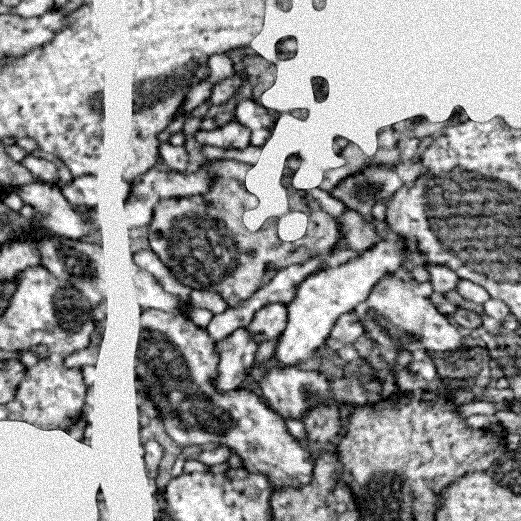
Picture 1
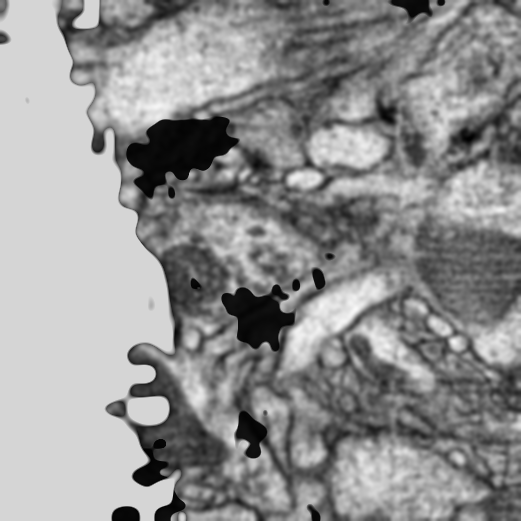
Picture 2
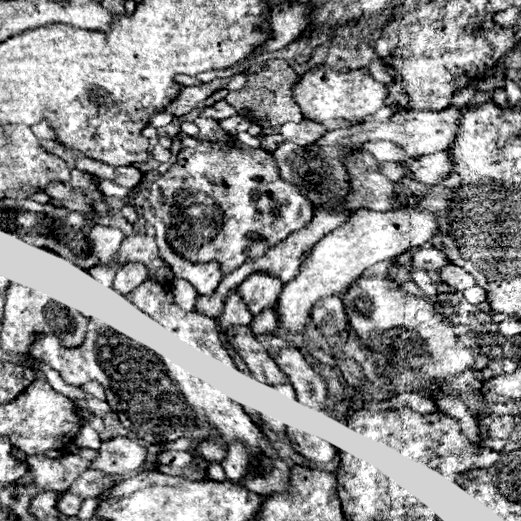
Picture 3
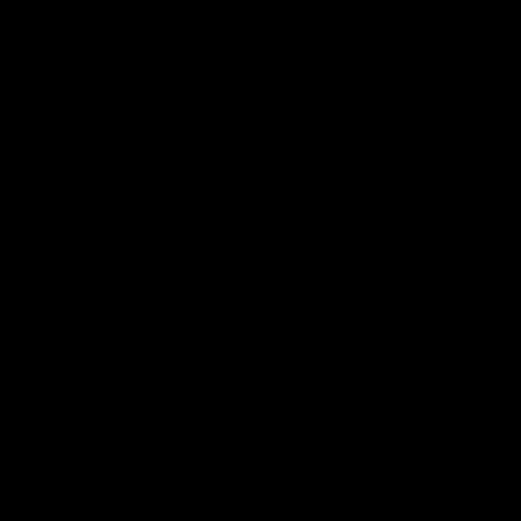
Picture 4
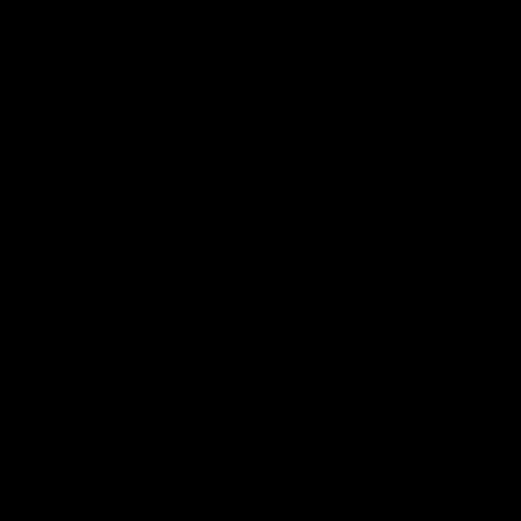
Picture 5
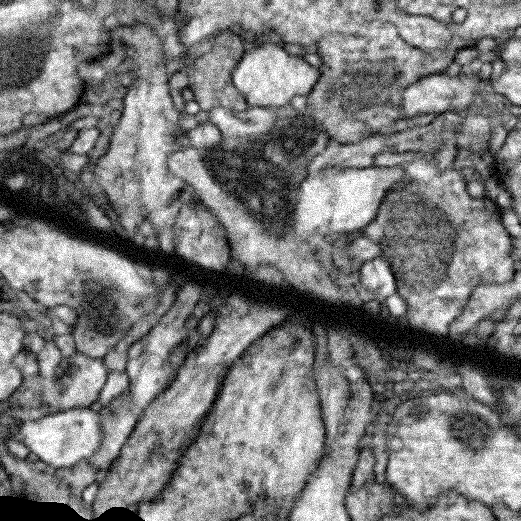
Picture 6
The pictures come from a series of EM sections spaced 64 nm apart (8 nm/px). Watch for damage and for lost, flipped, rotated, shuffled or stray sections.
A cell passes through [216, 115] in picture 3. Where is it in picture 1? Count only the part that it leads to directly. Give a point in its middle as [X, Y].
[248, 113]

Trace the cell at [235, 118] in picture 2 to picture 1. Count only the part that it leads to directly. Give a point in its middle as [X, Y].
[221, 93]

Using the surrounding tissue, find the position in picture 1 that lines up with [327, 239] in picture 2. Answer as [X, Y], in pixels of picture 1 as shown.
[338, 214]

